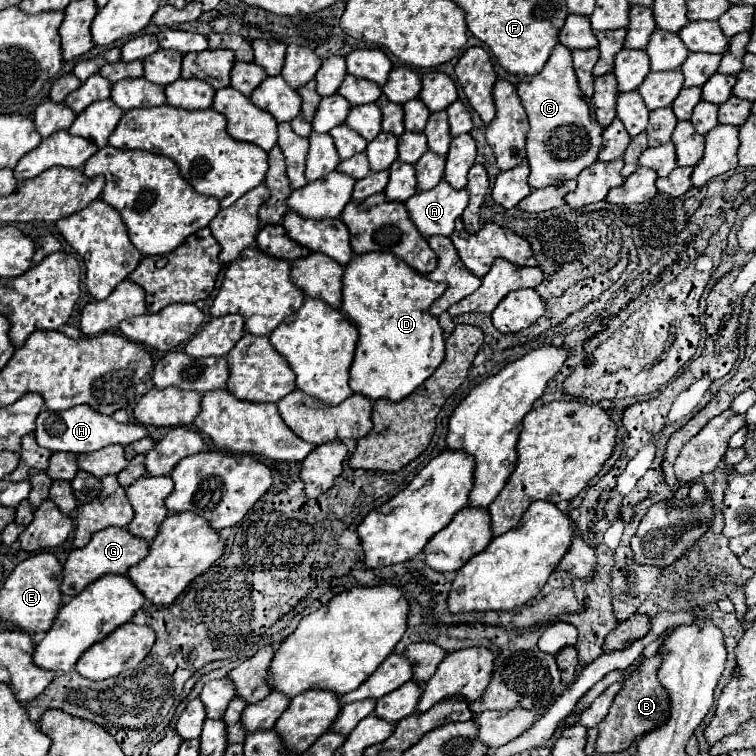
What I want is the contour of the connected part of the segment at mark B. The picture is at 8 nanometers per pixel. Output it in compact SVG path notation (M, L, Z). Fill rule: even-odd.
M655 653L653 657L645 659L641 663L641 667L625 681L623 689L619 691L619 695L615 697L615 701L609 709L609 715L597 725L597 729L599 729L599 737L597 737L597 743L595 743L597 753L625 751L639 737L643 737L645 733L649 733L653 729L659 729L669 719L671 701L669 701L669 695L663 689L661 681L657 679L657 671L659 671L661 663L663 663L661 653Z

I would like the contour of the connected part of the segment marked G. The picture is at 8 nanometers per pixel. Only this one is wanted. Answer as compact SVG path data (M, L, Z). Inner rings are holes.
M107 527L107 529L99 531L99 533L95 533L87 547L73 549L69 553L69 557L65 561L65 569L63 569L61 591L65 595L69 595L69 597L75 597L89 583L93 583L95 579L99 579L103 575L111 575L111 573L125 575L129 571L129 567L139 563L147 553L149 553L149 541L131 535L125 527Z

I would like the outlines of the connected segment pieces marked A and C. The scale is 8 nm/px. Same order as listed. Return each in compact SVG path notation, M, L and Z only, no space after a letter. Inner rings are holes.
M441 181L429 191L417 191L405 201L411 221L423 237L445 235L449 237L455 227L455 219L461 217L467 207L467 189L453 189L447 181Z
M555 45L543 71L519 83L517 95L523 101L531 125L527 133L527 161L531 167L529 185L533 189L577 179L583 169L597 161L603 127L595 121L589 101L579 89L571 63L571 51L565 45Z

